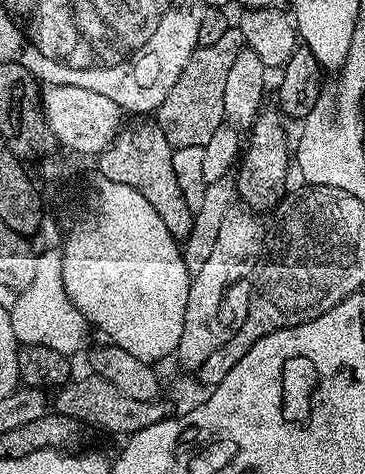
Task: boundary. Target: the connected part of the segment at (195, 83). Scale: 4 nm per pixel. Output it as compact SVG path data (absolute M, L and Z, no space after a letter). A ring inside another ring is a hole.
M230 26L216 43L199 45L185 62L181 78L173 82L173 90L165 94L165 102L157 109L157 123L172 149L181 146L203 146L213 138L213 133L224 124L225 81L237 54L244 48L243 35L238 26Z

